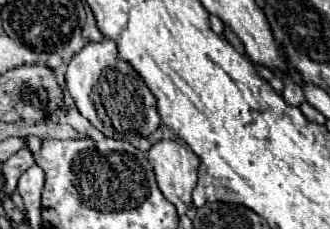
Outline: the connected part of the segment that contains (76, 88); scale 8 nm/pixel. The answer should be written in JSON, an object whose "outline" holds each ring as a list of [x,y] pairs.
{"outline":[[[110,39],[88,43],[72,57],[66,71],[66,87],[82,117],[86,117],[106,137],[120,141],[150,137],[162,123],[156,109],[156,97],[134,67],[118,57],[116,43]]]}

